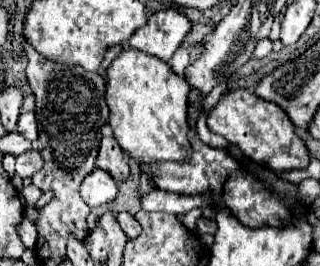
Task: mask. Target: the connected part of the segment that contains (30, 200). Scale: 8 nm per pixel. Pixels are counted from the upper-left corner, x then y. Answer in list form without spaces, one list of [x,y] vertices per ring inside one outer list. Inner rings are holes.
[[[24,186],[24,188],[20,190],[20,194],[24,194],[24,204],[26,204],[26,206],[36,206],[38,198],[42,196],[40,188],[36,188],[36,186]]]

